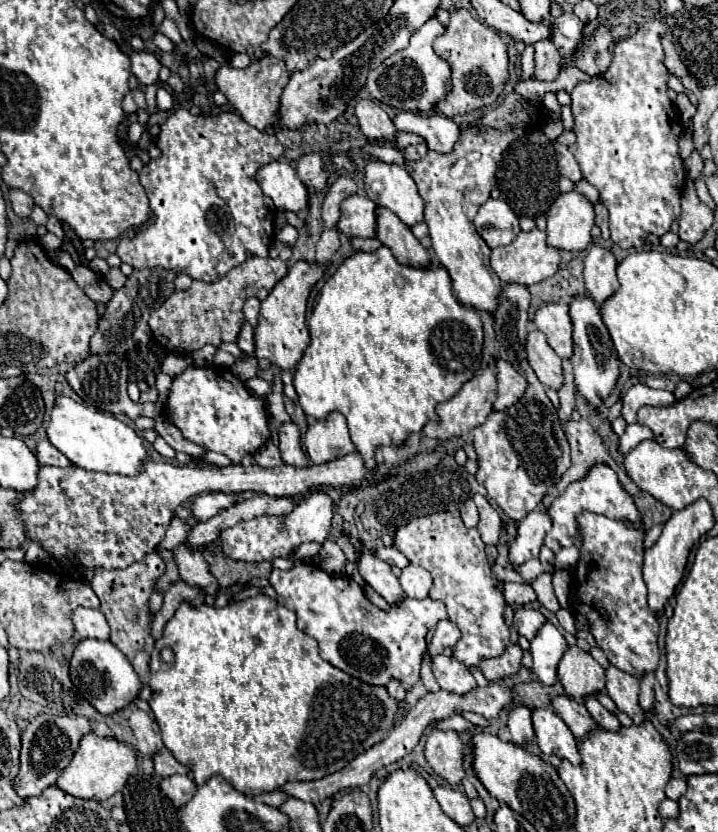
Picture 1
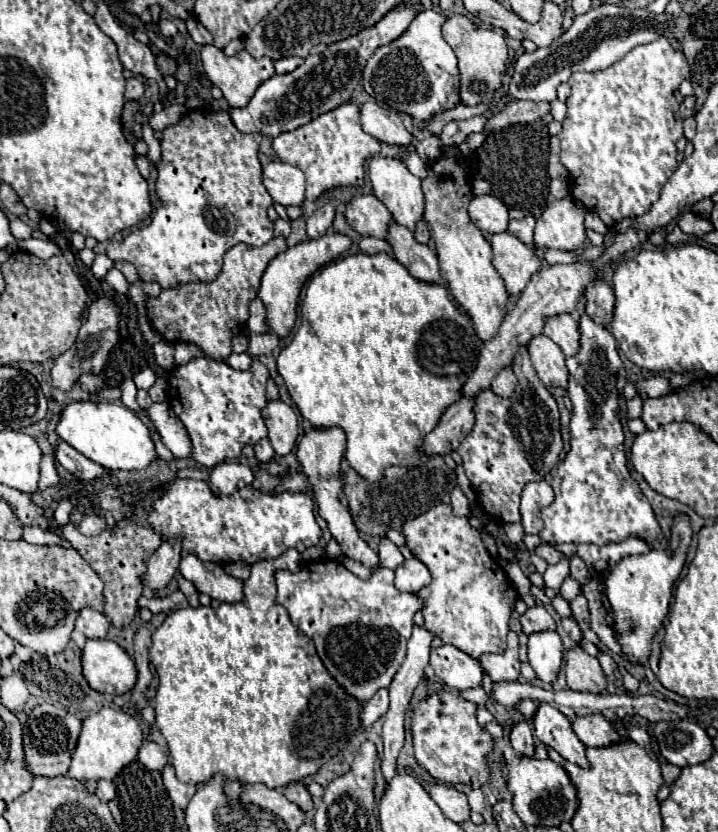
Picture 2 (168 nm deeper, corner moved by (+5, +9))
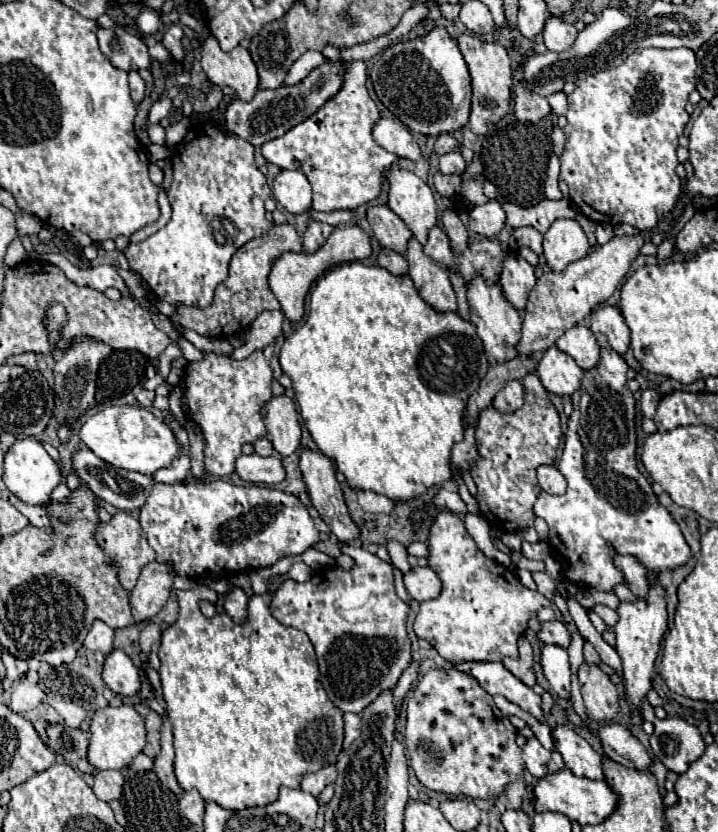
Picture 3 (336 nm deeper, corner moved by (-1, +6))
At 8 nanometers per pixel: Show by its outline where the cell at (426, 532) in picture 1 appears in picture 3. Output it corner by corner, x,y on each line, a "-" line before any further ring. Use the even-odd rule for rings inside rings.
443,510
435,516
429,530
429,566
443,582
443,590
437,598
421,602
421,610
415,618
415,634
427,642
447,662
497,662
505,656
517,658
517,638
525,632
527,620
549,600
541,592
525,588
519,578
505,578
507,570
487,558
469,536
465,522

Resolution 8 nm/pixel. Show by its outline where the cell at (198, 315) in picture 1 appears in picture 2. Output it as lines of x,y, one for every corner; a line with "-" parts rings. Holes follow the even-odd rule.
273,237
261,247
235,245
223,255
223,271
211,283
191,283
177,289
163,289
157,299
147,301
147,311
153,327
169,343
193,343
207,357
227,361
231,353
231,339
245,331
249,317
249,303
259,293
259,283
265,267
273,257
287,249
285,237

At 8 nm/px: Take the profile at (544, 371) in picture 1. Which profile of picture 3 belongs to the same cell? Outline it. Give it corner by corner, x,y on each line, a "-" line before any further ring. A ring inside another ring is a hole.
551,346
543,352
543,358
537,366
537,376
541,378
547,392
557,396
571,396
581,384
583,370
571,356
561,352
557,346

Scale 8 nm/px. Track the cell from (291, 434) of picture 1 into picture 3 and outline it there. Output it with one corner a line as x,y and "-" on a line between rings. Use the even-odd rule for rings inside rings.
273,396
263,406
263,420
267,420
273,448
281,456
291,456
301,442
301,426
293,400
287,396

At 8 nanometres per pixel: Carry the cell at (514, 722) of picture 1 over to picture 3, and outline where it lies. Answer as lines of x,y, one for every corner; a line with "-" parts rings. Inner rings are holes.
535,736
527,738
525,746
521,748
523,752
523,760
525,760
525,768
535,776
535,778
541,778
547,774
547,762
551,758
551,752
547,752
539,740

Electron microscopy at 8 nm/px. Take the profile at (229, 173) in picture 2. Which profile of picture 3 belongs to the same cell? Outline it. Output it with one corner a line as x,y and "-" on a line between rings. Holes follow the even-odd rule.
213,124
205,128
197,126
187,132
187,136
177,144
173,152
173,182
167,192
173,214
171,220
153,236
143,242
129,244
125,248
125,258
129,268
143,276
149,288
163,300
171,304
189,304
205,308
213,302
213,292
219,282
227,278
227,268
231,256
247,242
267,234
275,224
265,218
263,202
271,196
267,178
255,166
255,148
251,142
239,138
237,134
223,132

